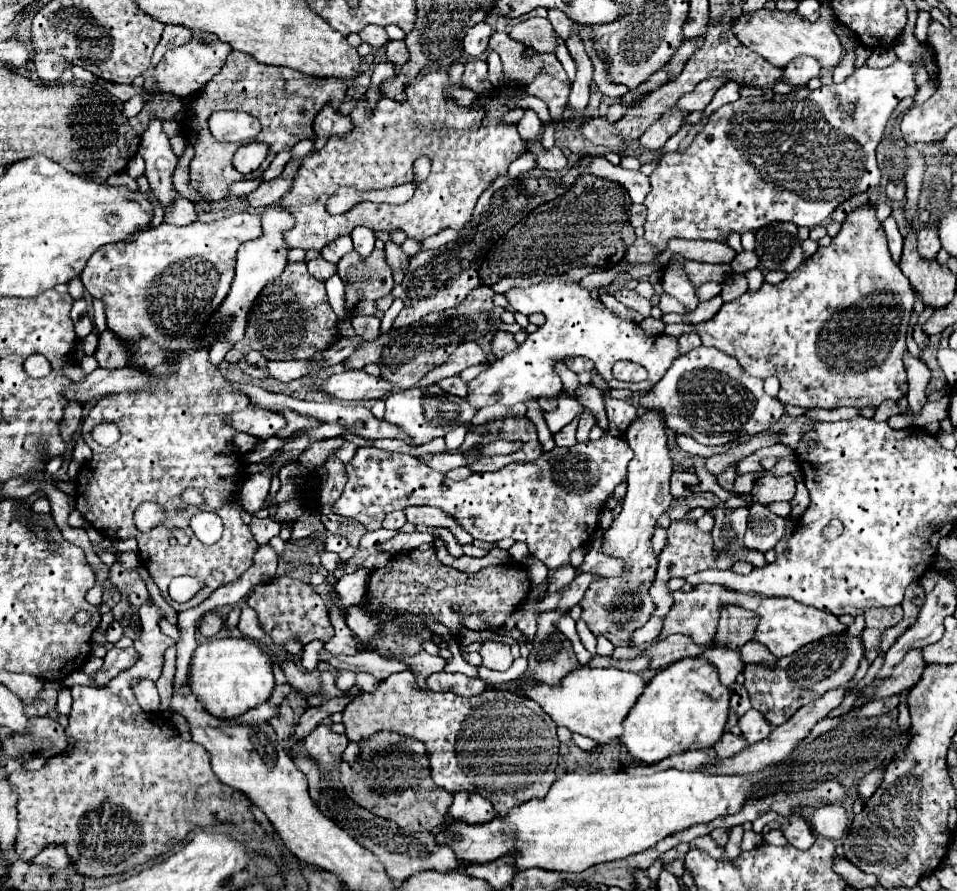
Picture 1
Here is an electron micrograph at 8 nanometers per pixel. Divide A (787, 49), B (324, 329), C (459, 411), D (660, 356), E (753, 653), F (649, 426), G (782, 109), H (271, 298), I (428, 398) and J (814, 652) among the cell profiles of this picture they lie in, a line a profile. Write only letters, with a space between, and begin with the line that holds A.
A
B H
C I
D
E
F
G
J

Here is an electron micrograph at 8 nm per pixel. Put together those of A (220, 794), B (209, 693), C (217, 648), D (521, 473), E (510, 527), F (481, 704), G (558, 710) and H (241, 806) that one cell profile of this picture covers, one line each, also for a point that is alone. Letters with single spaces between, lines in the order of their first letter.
A H
B C
D E
F
G

